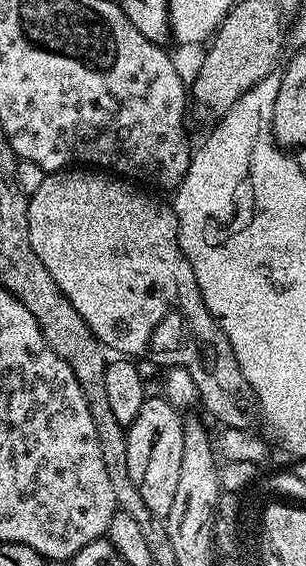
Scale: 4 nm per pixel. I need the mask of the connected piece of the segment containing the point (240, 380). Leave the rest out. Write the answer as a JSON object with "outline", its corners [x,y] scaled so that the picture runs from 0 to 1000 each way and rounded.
{"outline":[[[235,295],[219,302],[160,306],[147,311],[137,330],[124,330],[124,337],[111,337],[111,345],[92,350],[98,436],[111,443],[111,451],[124,451],[124,458],[137,458],[137,472],[150,472],[150,479],[163,479],[163,486],[176,486],[176,500],[190,500],[190,507],[203,507],[216,528],[229,528],[229,535],[242,535],[242,549],[255,549],[255,557],[268,557],[268,564],[281,564],[294,585],[327,601],[343,618],[366,624],[373,620],[379,624],[369,625],[402,627],[418,634],[497,638],[513,648],[572,648],[608,654],[641,686],[647,708],[667,714],[670,726],[699,742],[722,744],[716,749],[729,756],[820,760],[833,753],[833,744],[837,749],[843,744],[837,693],[817,684],[804,663],[791,663],[784,643],[765,627],[765,613],[752,613],[752,599],[725,585],[725,578],[699,564],[699,557],[686,557],[686,549],[667,541],[647,493],[634,493],[634,472],[621,472],[588,435],[588,403],[575,392],[575,376],[546,353],[520,355],[516,350],[493,348],[493,345],[510,346],[389,311],[356,309],[340,302],[278,302],[261,295]]]}

